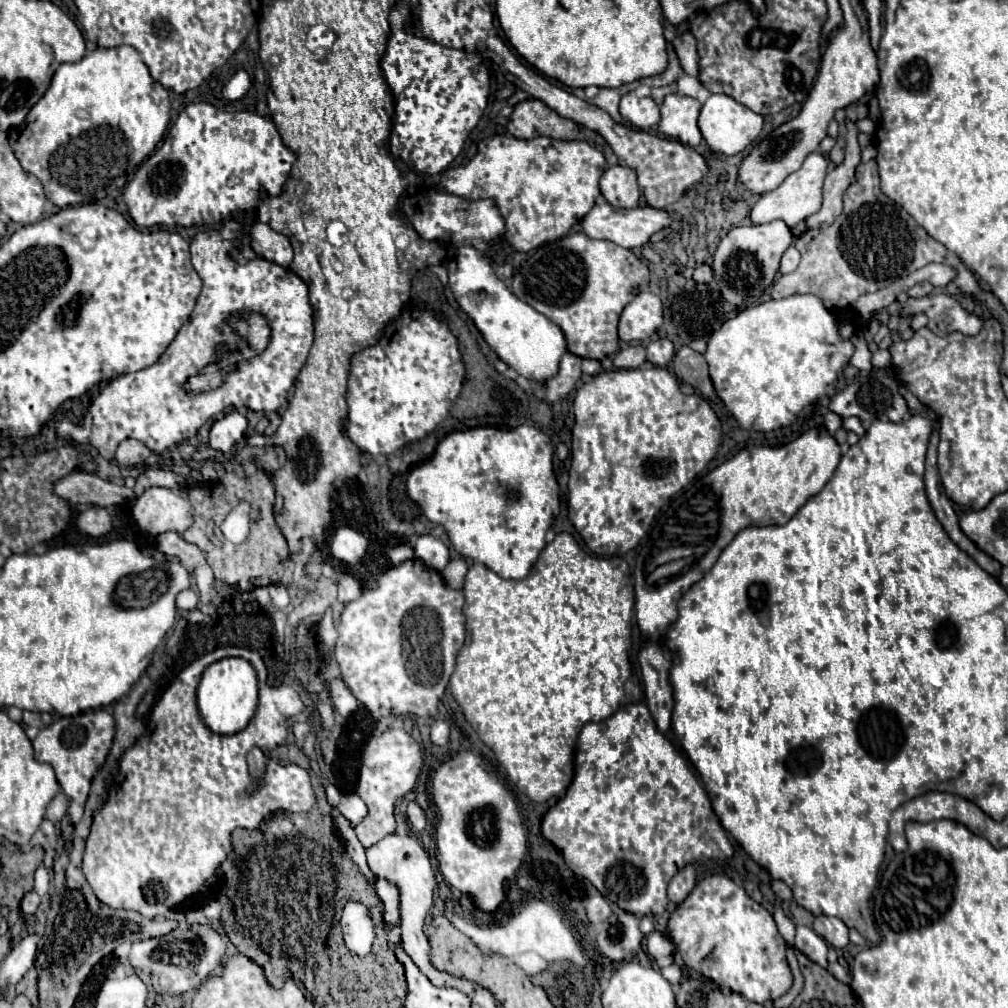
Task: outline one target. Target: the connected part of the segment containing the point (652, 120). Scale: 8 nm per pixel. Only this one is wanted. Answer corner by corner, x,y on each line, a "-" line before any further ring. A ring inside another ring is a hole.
629,91
621,97
621,115
637,129
649,129
659,123
659,105
651,97
637,97
635,91

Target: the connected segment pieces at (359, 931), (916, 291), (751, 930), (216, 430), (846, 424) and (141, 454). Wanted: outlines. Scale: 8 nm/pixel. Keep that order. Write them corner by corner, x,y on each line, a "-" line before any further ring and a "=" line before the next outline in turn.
349,901
343,909
341,929
343,929
345,945
349,947
351,953
359,957
365,957
371,953
375,929
373,929
373,919
367,905
359,901
=
921,281
921,283
913,285
913,287
907,291
909,297
925,297
925,295
929,295
929,293
933,293
933,285
927,283
927,281
=
713,875
699,881
693,893
677,905
667,927
683,961
691,969
713,979
719,987
743,993
749,1001
775,1001
793,983
785,959
787,945
779,935
771,913
725,875
=
229,413
223,419
215,421
215,425
211,427
209,433
209,445
217,451
227,453
245,433
247,429
247,419
241,413
=
847,417
847,419
843,419
843,429
855,431
859,437
865,435
865,427
863,427
863,421
859,417
=
125,439
117,447
115,461
119,463
119,467
133,467
133,465
143,463
151,453
153,451
145,443
141,443
137,439

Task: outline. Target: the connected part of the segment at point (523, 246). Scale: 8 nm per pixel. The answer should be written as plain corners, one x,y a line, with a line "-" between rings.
493,135
479,143
477,155
465,165
445,169
441,185
447,193
467,199
493,197
507,223
505,241
513,251
531,251
541,243
569,233
595,205
605,157
587,141
557,141
551,137
517,139

